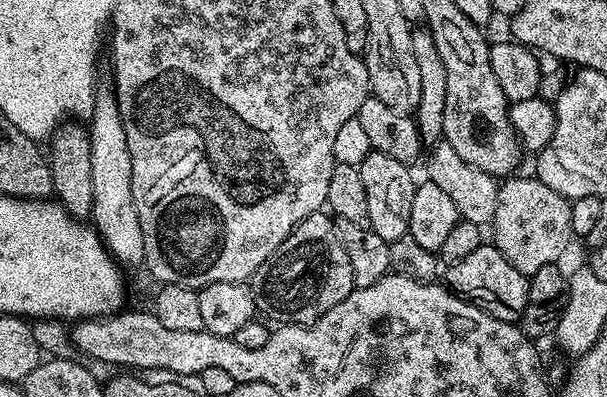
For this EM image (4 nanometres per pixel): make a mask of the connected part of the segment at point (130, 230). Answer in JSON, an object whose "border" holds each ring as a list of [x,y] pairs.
{"border":[[[100,88],[96,92],[95,106],[89,118],[89,136],[93,174],[90,220],[93,222],[93,227],[98,230],[103,244],[120,266],[142,266],[145,239],[133,199],[133,161],[129,155],[129,143],[125,139],[125,127],[119,114],[119,104],[115,101],[115,94],[110,88]]]}

